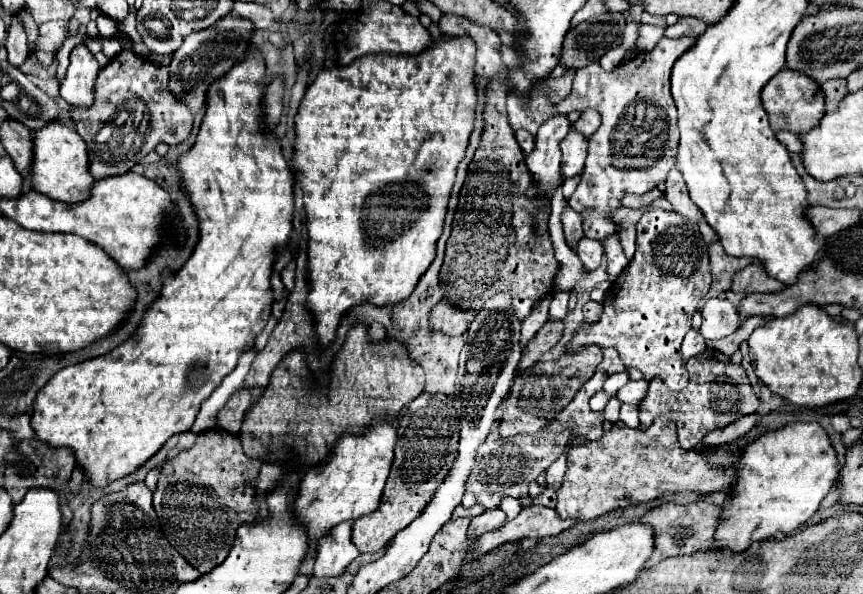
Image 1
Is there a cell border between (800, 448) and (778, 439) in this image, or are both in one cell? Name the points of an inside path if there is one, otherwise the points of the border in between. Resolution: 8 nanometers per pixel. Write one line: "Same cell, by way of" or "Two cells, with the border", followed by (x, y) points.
Same cell, by way of (789, 446)

